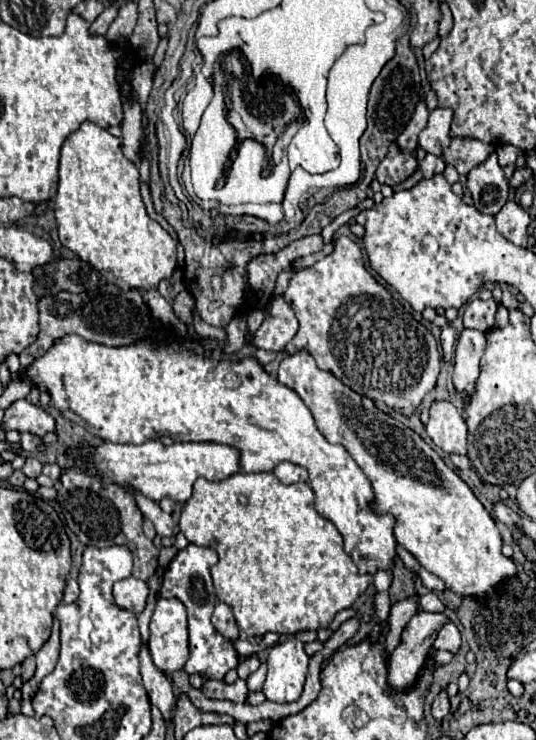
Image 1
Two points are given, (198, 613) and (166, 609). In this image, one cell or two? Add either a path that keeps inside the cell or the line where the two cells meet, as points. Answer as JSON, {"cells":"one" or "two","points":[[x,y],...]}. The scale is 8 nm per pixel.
{"cells":"two","points":[[160,597],[168,599],[178,598],[185,605],[187,611],[190,656],[183,669]]}

